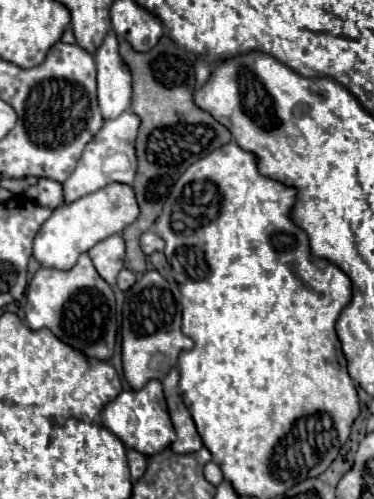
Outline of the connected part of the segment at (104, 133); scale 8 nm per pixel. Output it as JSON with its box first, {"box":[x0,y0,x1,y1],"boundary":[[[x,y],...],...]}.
{"box":[63,111,139,203],"boundary":[[[125,111],[121,117],[105,121],[105,125],[95,135],[95,139],[87,143],[71,177],[63,183],[65,203],[73,203],[75,199],[81,199],[83,195],[89,195],[111,183],[127,183],[127,185],[133,183],[135,167],[137,167],[137,157],[135,157],[137,129],[139,129],[139,117],[133,111]]]}

